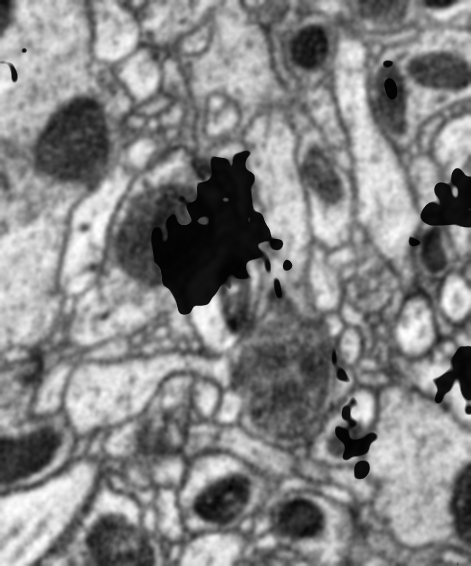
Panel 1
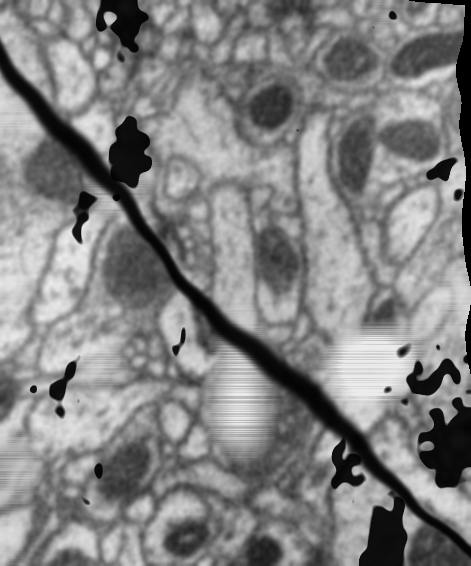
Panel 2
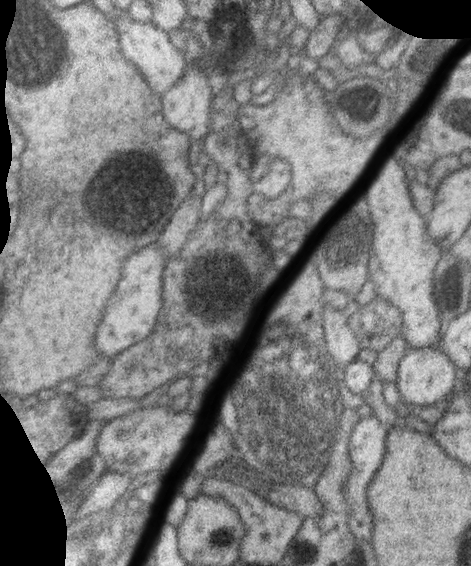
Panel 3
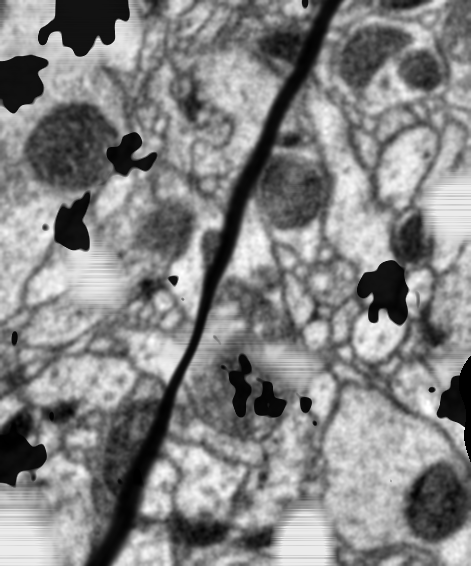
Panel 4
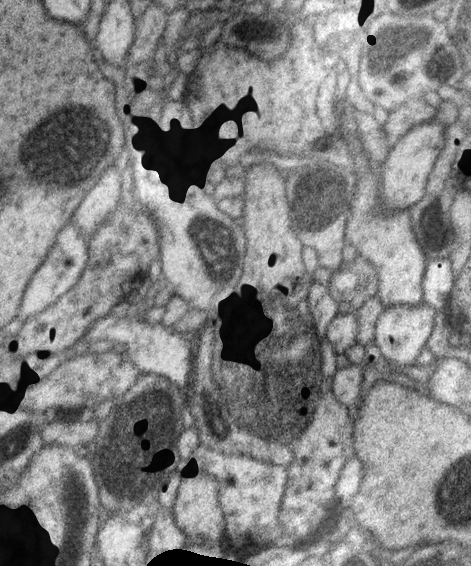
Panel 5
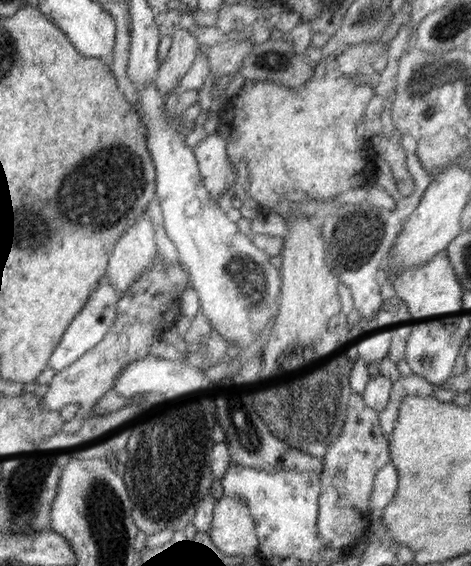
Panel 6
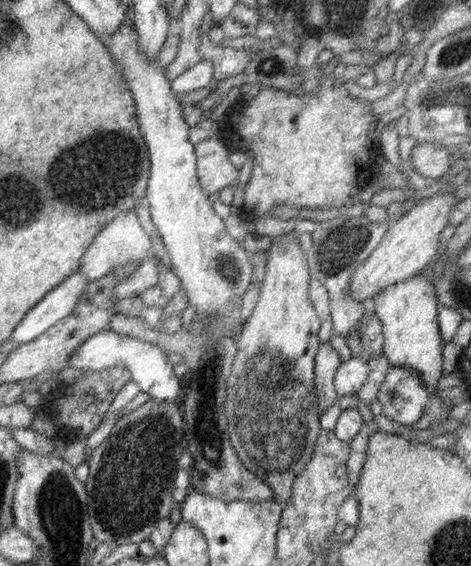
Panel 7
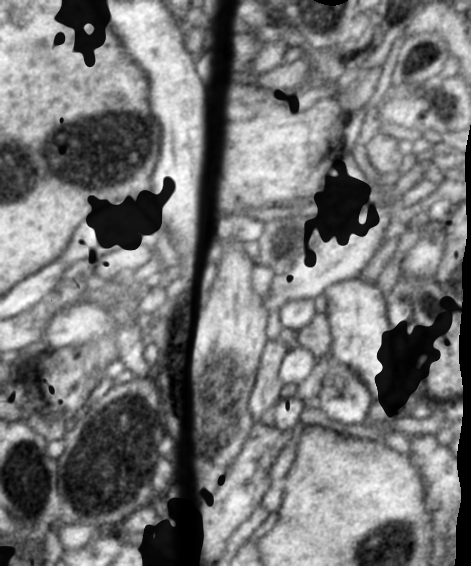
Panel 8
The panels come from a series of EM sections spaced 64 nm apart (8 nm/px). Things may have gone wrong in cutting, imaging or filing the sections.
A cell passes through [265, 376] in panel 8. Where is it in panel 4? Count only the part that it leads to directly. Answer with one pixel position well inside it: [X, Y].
[301, 307]

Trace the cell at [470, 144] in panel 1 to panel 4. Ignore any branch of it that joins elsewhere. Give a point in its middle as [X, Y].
[406, 161]

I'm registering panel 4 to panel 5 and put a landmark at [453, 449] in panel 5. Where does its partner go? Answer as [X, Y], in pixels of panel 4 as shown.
[425, 458]

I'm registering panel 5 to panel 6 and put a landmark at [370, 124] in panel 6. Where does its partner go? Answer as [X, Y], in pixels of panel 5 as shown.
[339, 89]

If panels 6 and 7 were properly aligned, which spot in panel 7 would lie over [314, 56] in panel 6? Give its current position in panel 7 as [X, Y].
[320, 67]

